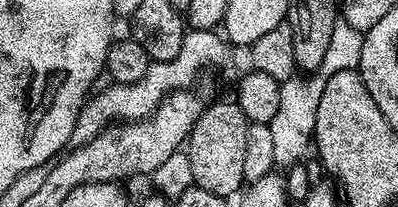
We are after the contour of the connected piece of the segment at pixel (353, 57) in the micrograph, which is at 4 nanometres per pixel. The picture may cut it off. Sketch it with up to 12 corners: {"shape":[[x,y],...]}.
{"shape":[[339,17],[319,75],[282,82],[274,163],[306,159],[326,78],[357,70],[361,30]]}

